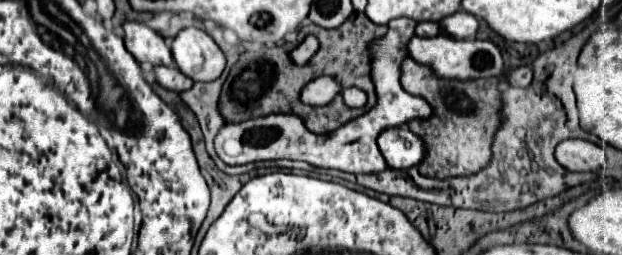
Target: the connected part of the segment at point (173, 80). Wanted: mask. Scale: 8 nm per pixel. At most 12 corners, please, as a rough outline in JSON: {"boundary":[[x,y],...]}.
{"boundary":[[156,67],[156,81],[170,91],[192,89],[178,67]]}

